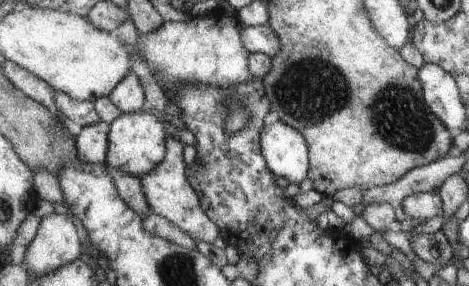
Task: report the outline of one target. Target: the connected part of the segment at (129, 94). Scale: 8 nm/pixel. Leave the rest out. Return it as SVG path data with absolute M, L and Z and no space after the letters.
M133 72L129 73L124 81L116 86L116 89L109 94L109 98L123 113L141 111L147 107L145 90Z

